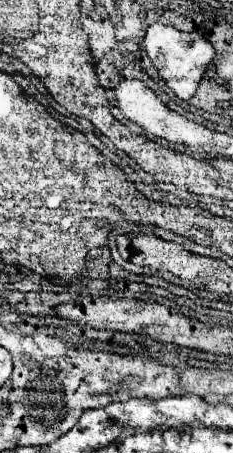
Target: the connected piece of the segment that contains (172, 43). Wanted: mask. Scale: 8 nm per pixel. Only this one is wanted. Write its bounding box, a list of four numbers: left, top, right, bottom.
[142,23,214,101]

